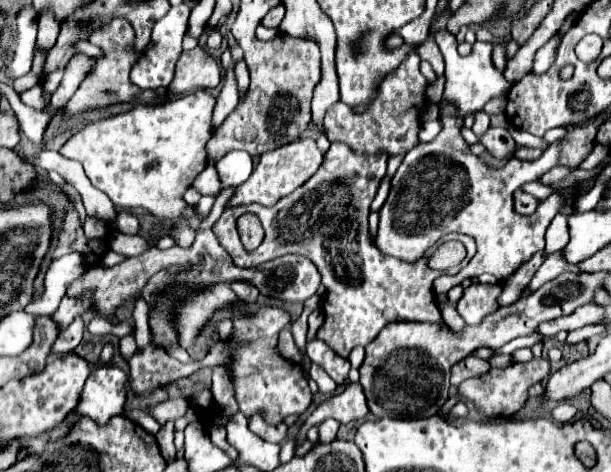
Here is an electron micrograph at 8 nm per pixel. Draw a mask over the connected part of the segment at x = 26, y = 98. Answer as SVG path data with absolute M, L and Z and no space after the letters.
M32 87L32 89L28 89L28 91L22 91L20 93L20 99L26 103L26 105L30 105L30 107L34 107L34 109L42 109L42 105L44 105L44 99L42 99L42 87Z

